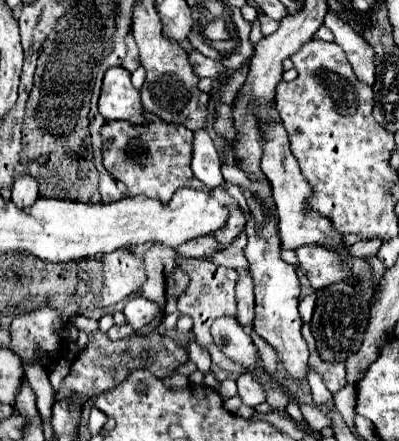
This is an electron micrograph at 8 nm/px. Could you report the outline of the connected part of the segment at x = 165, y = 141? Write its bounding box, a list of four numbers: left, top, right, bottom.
[101,112,207,202]

